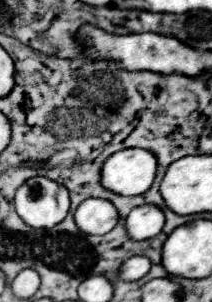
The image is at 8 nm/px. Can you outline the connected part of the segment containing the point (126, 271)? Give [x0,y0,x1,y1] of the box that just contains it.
[121,255,151,281]

